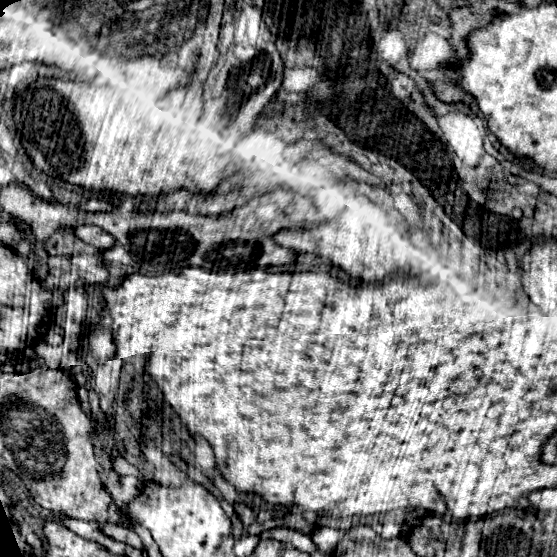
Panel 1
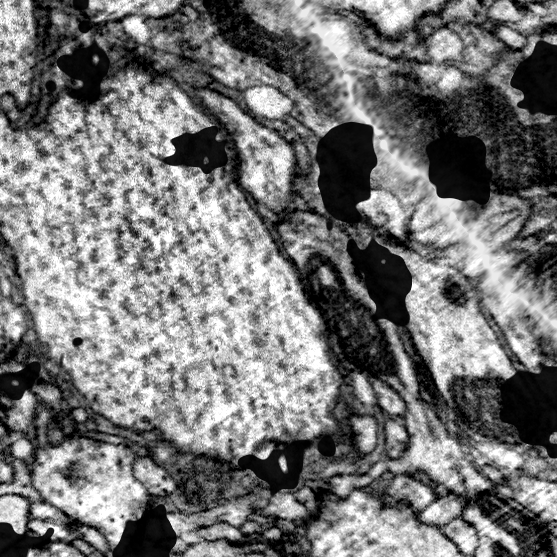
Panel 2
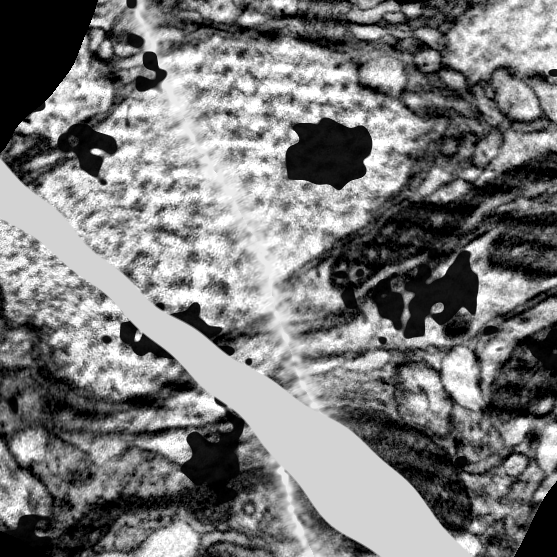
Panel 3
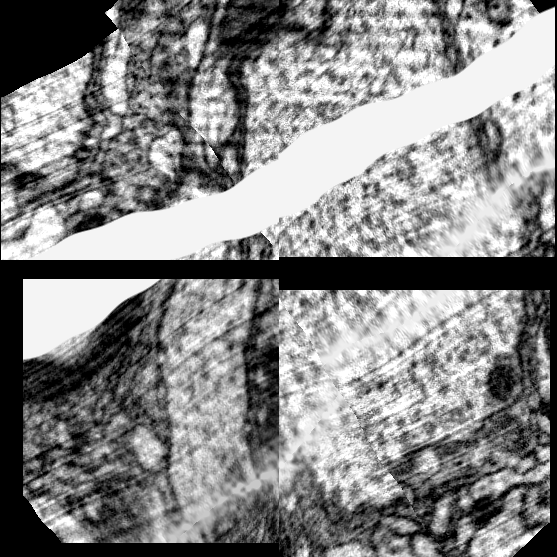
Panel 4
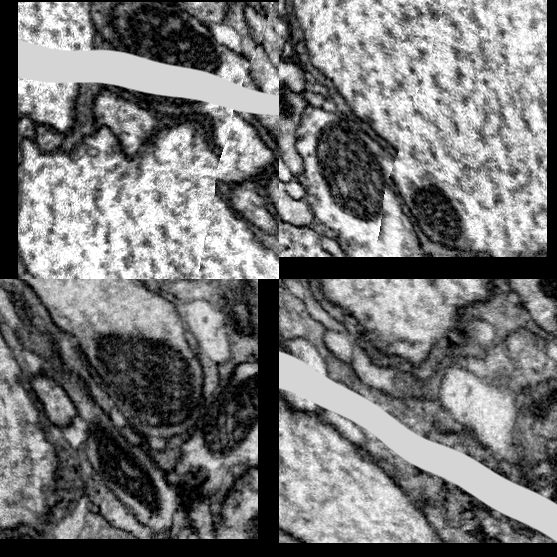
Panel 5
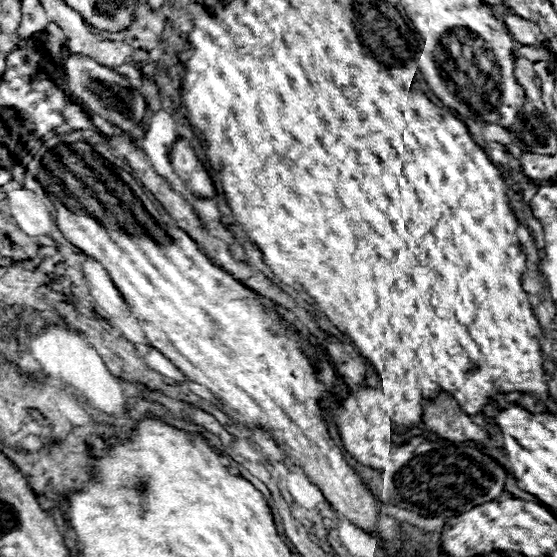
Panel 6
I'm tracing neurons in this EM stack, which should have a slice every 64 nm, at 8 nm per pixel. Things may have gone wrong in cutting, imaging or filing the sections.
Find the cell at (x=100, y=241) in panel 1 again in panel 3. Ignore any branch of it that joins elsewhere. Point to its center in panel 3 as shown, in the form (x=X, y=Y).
(x=453, y=189)

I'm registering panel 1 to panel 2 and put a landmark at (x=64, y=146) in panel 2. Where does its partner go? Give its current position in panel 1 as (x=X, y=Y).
(x=508, y=429)

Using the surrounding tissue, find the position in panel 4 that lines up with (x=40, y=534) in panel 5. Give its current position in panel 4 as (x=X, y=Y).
(x=369, y=536)

